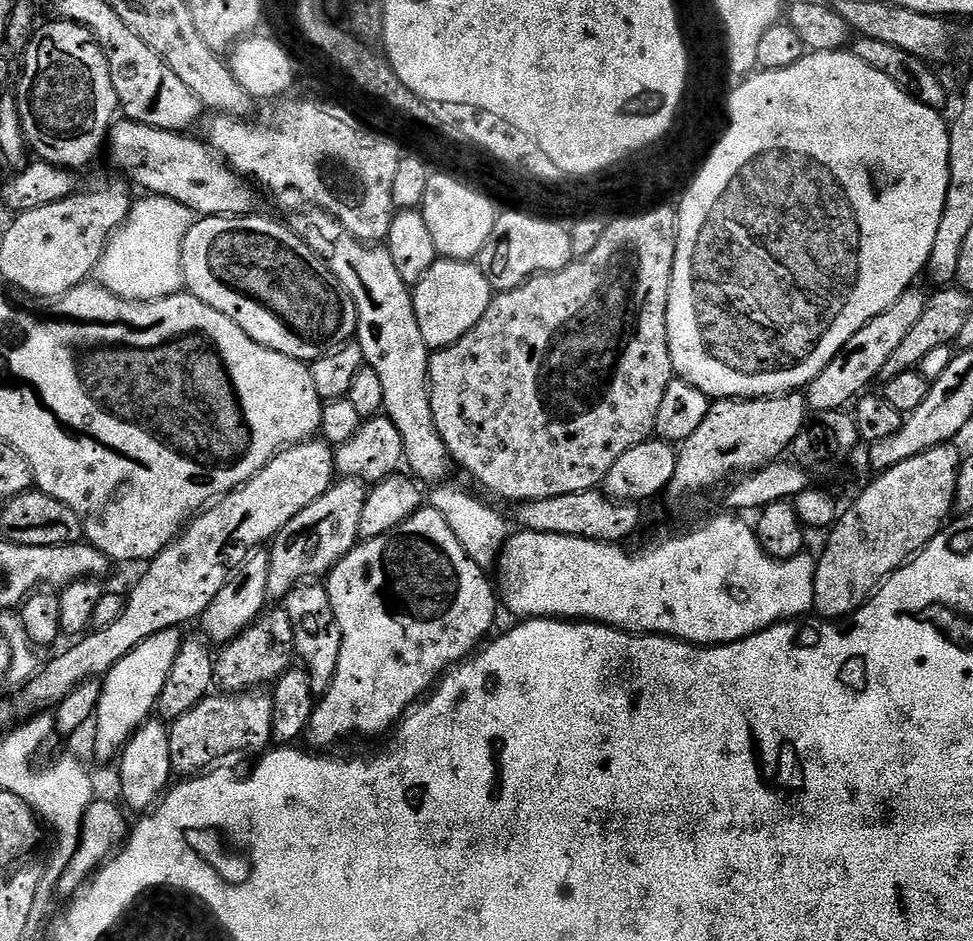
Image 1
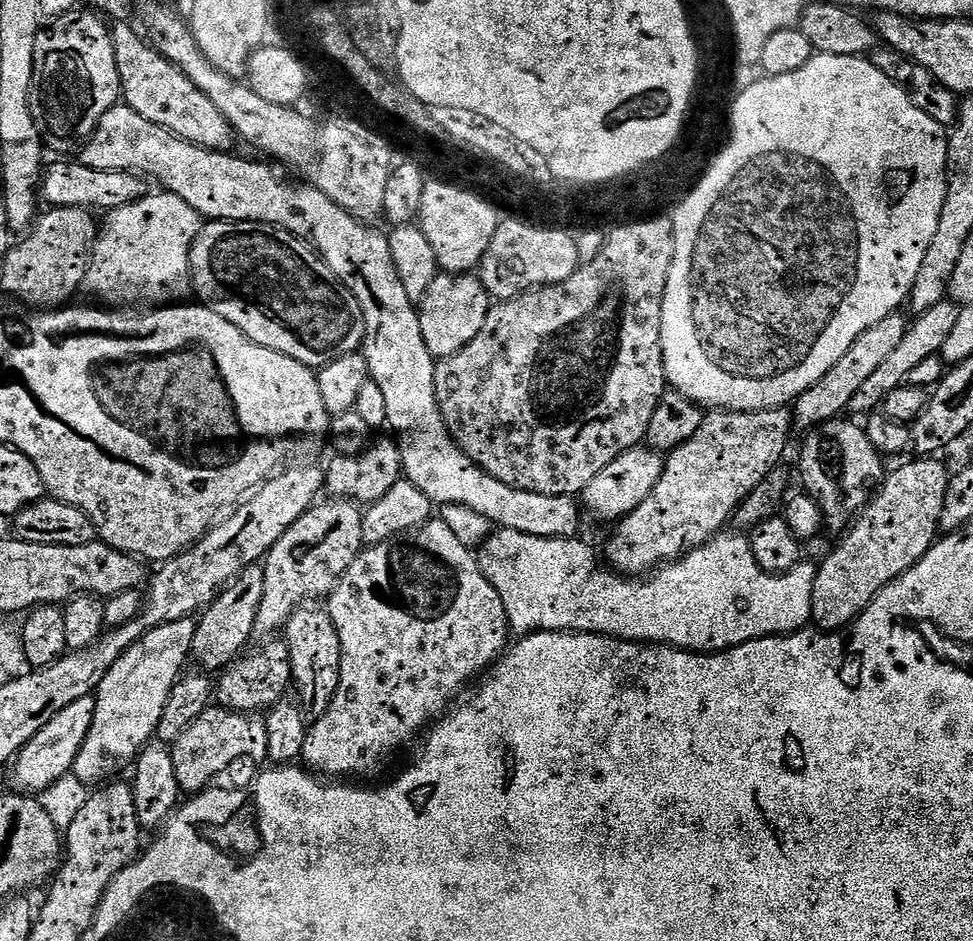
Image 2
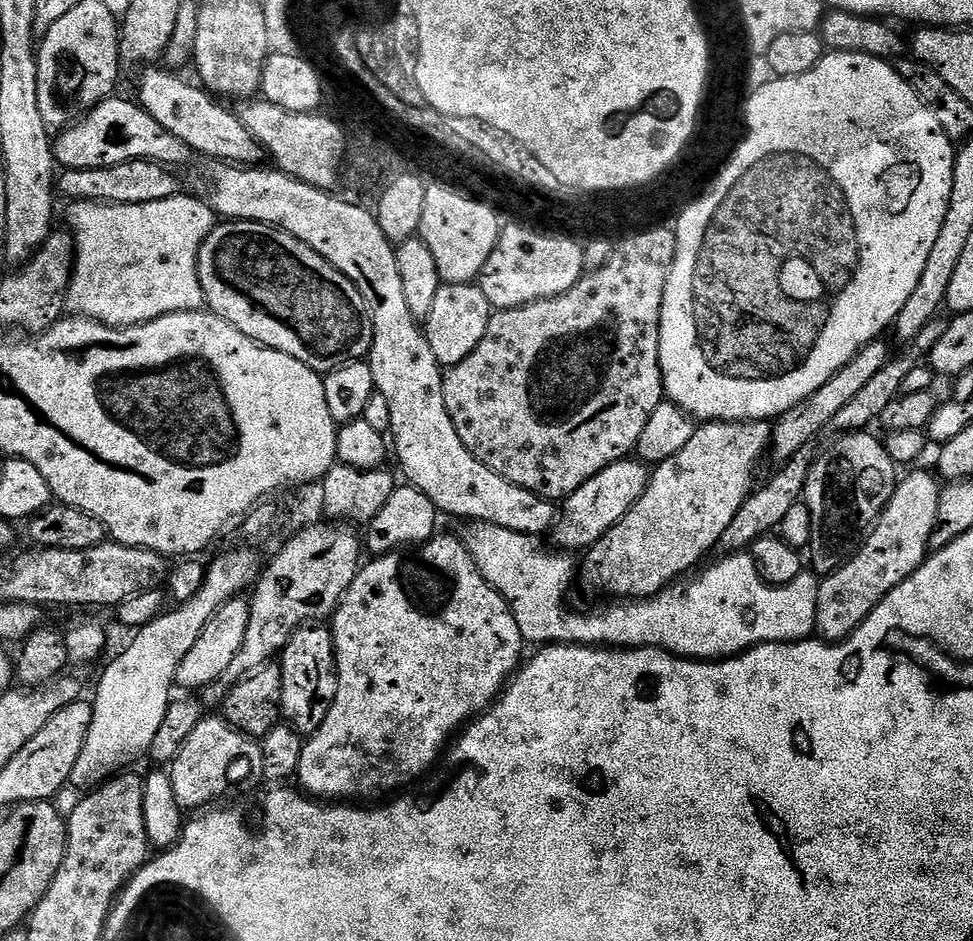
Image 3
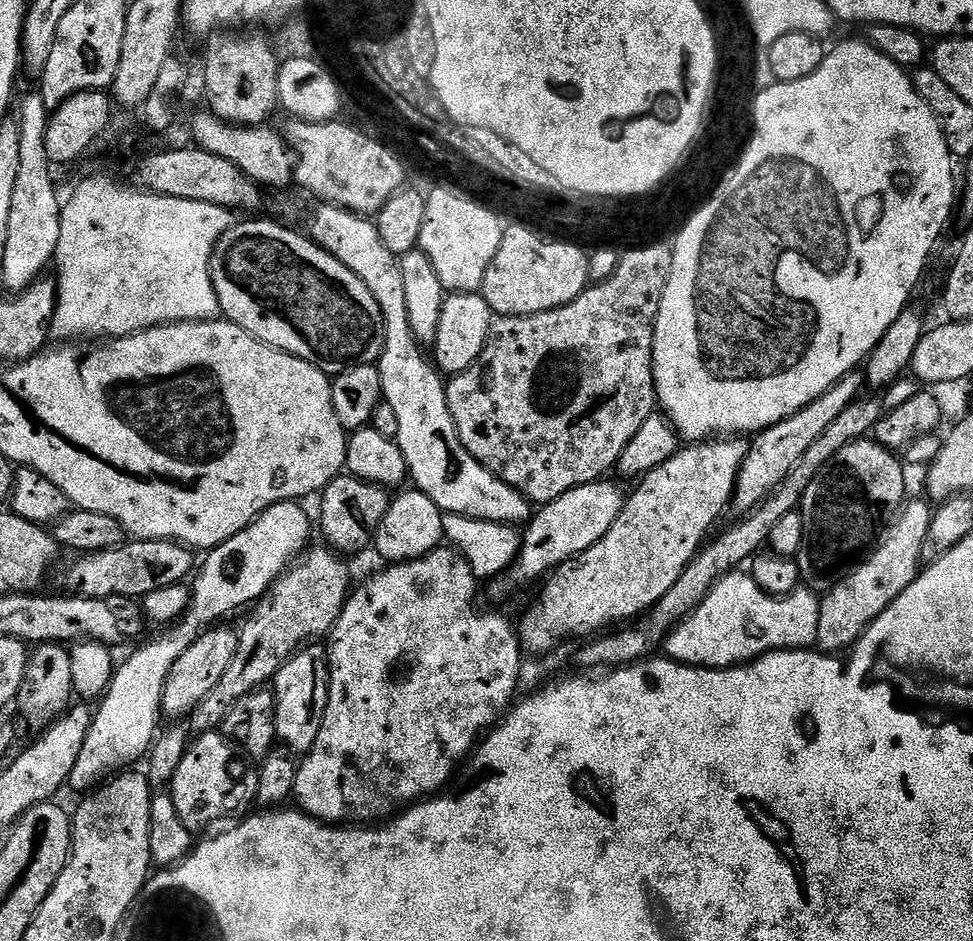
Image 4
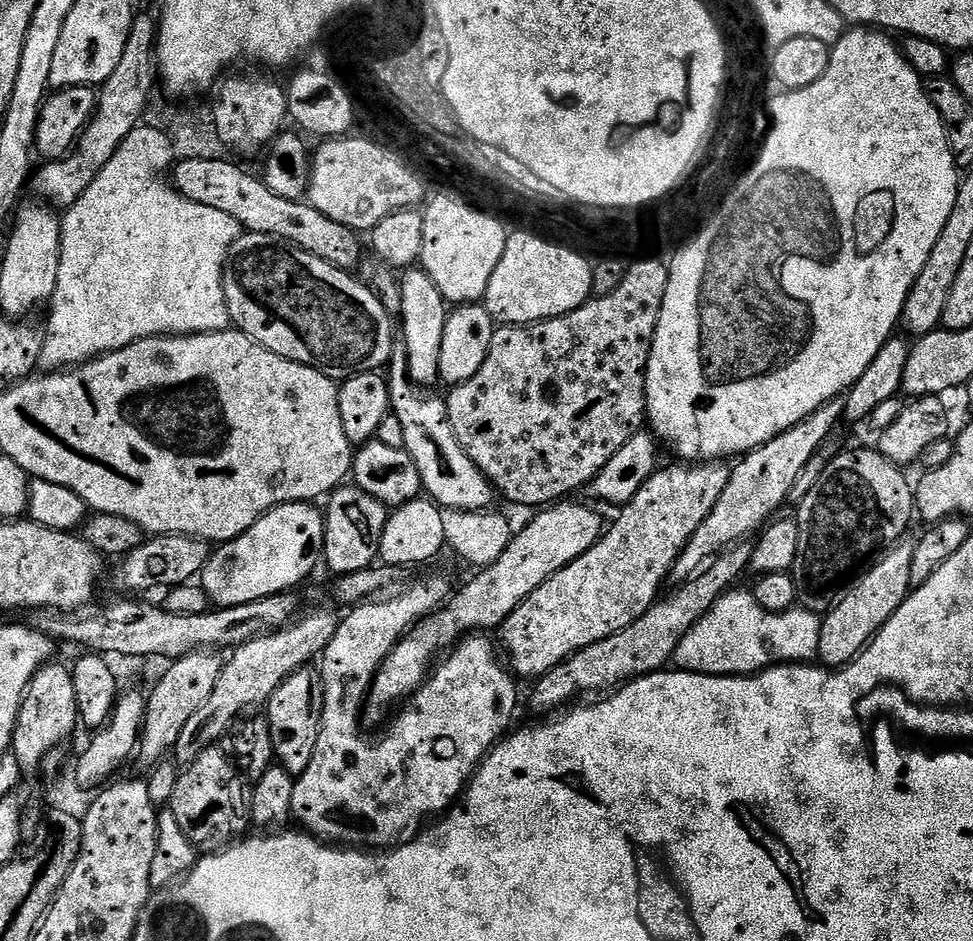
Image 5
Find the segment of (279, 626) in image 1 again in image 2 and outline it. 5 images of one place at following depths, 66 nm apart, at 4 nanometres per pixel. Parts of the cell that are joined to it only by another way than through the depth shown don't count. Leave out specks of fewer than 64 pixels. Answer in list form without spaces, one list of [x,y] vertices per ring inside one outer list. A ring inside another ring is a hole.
[[[268,638],[260,643],[264,644],[237,656],[231,664],[225,665],[217,675],[220,677],[215,677],[214,700],[219,707],[228,708],[232,712],[264,714],[292,688],[292,667],[287,639]]]

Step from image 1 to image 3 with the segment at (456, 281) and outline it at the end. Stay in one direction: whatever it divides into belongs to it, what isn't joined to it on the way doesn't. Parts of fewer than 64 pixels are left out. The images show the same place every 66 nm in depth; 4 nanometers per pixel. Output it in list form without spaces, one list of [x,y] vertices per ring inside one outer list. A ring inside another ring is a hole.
[[[441,283],[434,307],[423,321],[424,337],[430,342],[430,350],[434,350],[434,358],[441,369],[453,368],[462,358],[474,354],[478,342],[486,334],[486,326],[492,317],[493,308],[486,302],[486,294],[482,294],[479,283],[446,284]]]

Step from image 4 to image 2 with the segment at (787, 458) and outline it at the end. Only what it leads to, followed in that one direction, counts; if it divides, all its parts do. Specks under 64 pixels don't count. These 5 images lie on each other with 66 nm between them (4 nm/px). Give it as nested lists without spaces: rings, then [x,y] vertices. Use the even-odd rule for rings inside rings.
[[[898,311],[882,318],[878,326],[870,326],[870,330],[862,333],[858,342],[854,342],[854,346],[850,346],[850,350],[846,350],[846,354],[842,354],[842,358],[838,358],[838,362],[834,362],[834,366],[830,366],[830,370],[826,370],[814,386],[810,386],[810,390],[794,401],[794,424],[797,429],[815,430],[827,420],[843,417],[848,412],[850,398],[858,394],[859,388],[874,375],[875,368],[902,343],[910,323],[909,317],[904,315],[903,311]]]

